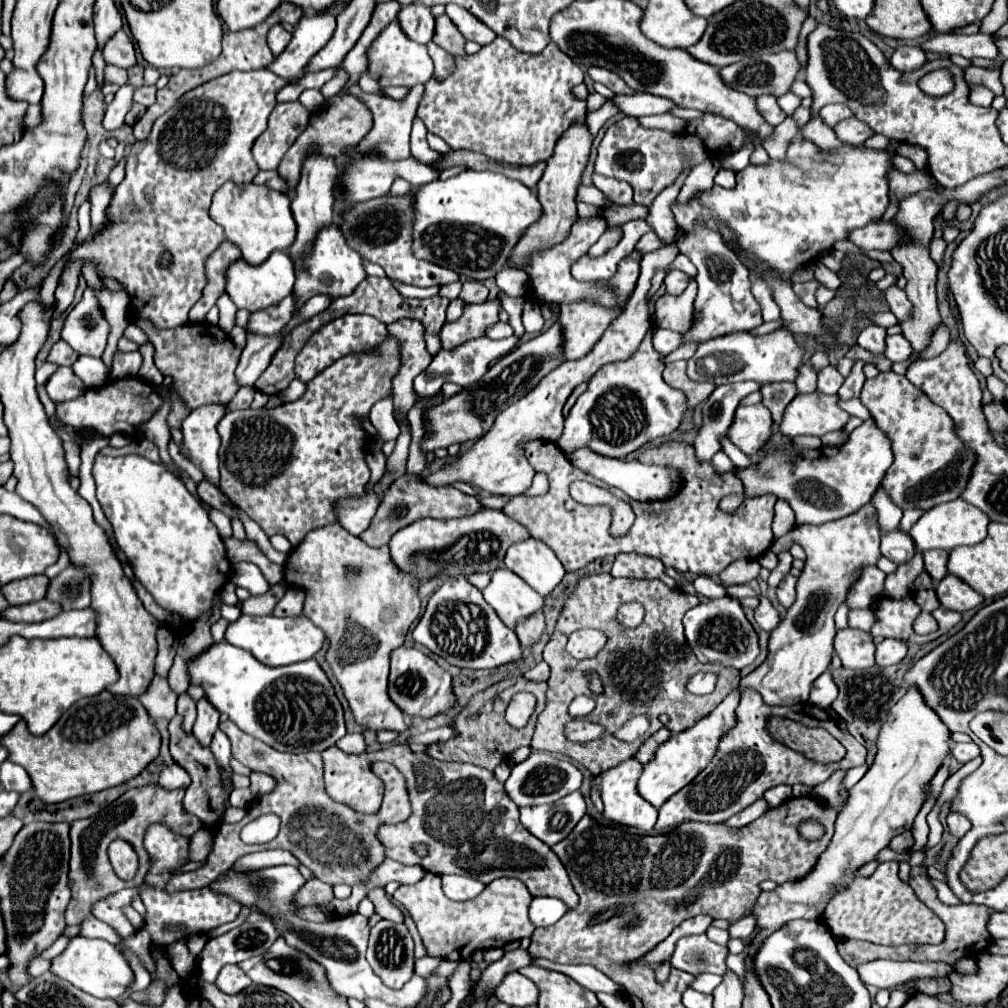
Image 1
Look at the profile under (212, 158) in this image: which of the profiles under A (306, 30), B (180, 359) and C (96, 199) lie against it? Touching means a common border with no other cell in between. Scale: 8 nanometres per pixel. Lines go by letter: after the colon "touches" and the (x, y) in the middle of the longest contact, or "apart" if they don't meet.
A: touches (276, 75)
B: touches (156, 327)
C: touches (105, 213)

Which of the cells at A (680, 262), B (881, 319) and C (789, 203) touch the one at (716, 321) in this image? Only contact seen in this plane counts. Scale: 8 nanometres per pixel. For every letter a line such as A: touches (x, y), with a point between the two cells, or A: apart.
A: touches (690, 262)
B: apart
C: touches (703, 225)

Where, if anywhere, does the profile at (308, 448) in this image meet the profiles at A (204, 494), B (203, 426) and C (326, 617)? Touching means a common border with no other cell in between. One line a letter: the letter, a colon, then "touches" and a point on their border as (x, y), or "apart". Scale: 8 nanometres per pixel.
A: touches (226, 496)
B: touches (219, 448)
C: touches (312, 530)

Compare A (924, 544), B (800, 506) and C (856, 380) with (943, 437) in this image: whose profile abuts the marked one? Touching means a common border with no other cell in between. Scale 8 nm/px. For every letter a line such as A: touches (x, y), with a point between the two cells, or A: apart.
A: touches (940, 503)
B: touches (890, 446)
C: touches (861, 388)

